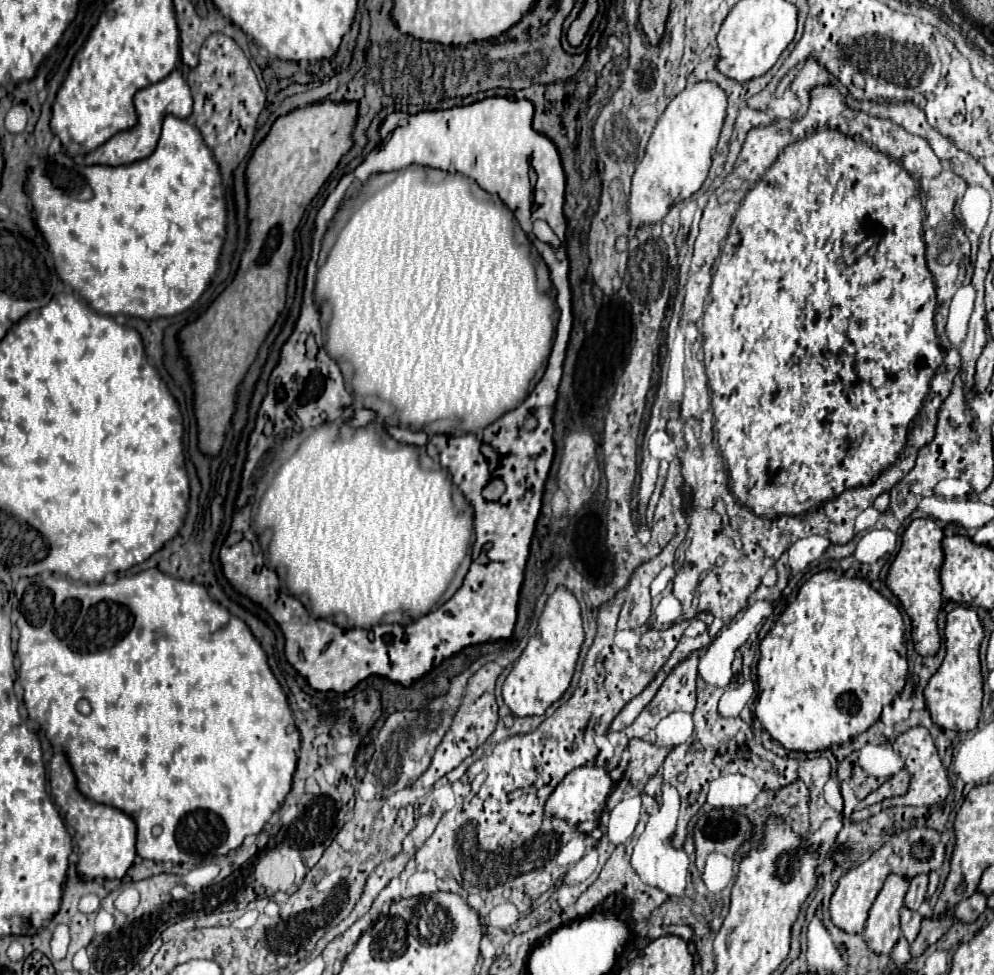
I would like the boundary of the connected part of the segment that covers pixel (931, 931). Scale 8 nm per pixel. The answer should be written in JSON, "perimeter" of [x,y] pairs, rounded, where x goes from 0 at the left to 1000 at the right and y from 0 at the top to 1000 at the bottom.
{"perimeter":[[[948,941],[948,943],[944,943],[944,945],[930,943],[930,945],[928,945],[928,953],[926,953],[922,965],[915,969],[918,984],[926,982],[936,969],[940,969],[940,967],[950,959],[950,955],[956,951],[956,947],[958,947],[958,941]]]}

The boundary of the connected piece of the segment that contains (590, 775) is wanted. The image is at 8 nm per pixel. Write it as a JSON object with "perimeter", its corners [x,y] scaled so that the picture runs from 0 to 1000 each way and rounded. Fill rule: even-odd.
{"perimeter":[[[581,787],[573,791],[567,801],[557,809],[557,813],[549,822],[549,834],[557,836],[561,840],[567,840],[571,844],[586,844],[586,842],[598,842],[602,838],[602,832],[610,826],[610,819],[616,811],[616,799],[606,787]]]}

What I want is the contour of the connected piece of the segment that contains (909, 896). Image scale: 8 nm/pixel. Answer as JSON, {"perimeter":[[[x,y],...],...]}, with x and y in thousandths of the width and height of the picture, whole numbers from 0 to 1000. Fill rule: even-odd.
{"perimeter":[[[924,897],[915,902],[915,912],[911,916],[909,930],[915,934],[924,934],[924,930],[932,922],[932,910],[934,910],[934,897]]]}

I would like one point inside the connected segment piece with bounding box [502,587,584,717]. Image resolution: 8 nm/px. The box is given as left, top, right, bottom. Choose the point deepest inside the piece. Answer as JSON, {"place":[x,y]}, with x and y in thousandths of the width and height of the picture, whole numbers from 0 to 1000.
{"place":[543,694]}

